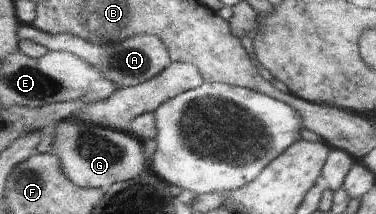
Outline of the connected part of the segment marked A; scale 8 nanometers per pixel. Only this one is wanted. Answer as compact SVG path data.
M22 22L18 25L17 33L20 39L32 40L42 46L45 46L48 51L58 51L70 53L77 58L85 60L91 64L100 75L111 80L114 85L120 89L122 87L133 87L138 83L146 82L157 74L160 74L170 63L169 52L167 46L157 36L136 33L130 35L124 40L117 43L93 43L92 41L76 38L72 34L55 34L39 31L33 25L24 25Z

